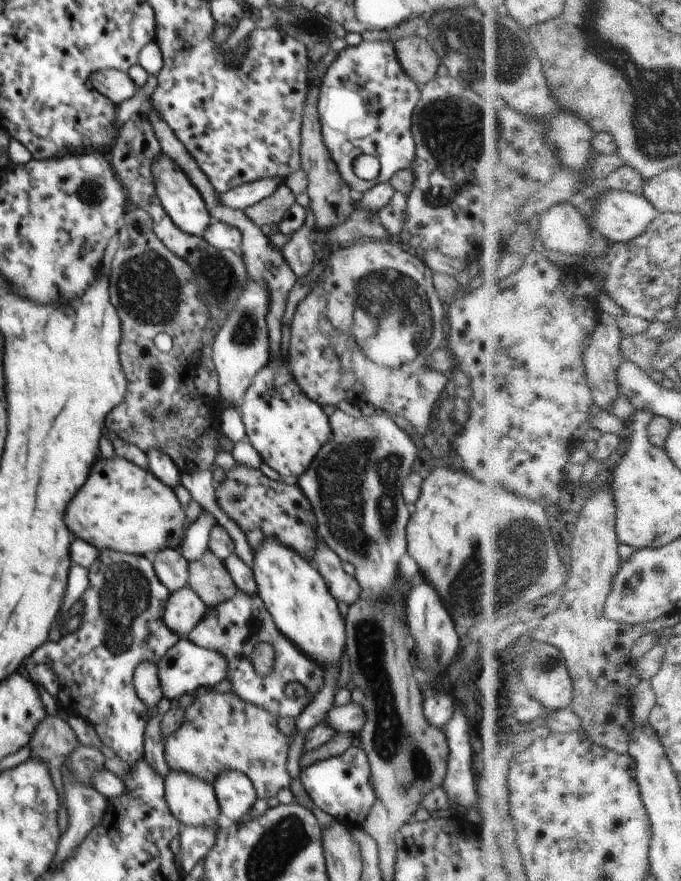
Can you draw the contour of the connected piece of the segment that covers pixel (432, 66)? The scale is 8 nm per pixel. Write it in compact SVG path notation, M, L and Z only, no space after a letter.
M408 33L395 41L394 48L400 66L419 87L423 87L434 77L441 65L440 58L430 46L428 39Z

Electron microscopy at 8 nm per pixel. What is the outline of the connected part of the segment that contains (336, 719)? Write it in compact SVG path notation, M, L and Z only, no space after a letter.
M350 701L346 706L336 706L335 704L326 714L326 720L322 724L328 724L337 734L359 734L366 720L366 714L362 710L362 705L354 704Z

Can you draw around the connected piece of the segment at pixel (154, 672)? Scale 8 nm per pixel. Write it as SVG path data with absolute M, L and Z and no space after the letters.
M140 662L136 666L133 685L138 698L146 704L148 710L157 706L158 702L163 698L157 664L154 664L154 662Z

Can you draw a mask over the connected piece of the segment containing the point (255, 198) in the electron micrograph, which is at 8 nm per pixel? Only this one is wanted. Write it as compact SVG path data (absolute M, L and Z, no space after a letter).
M260 178L254 182L237 186L225 193L220 193L220 202L228 208L246 210L254 204L258 204L264 198L272 196L277 190L285 184L286 178Z

